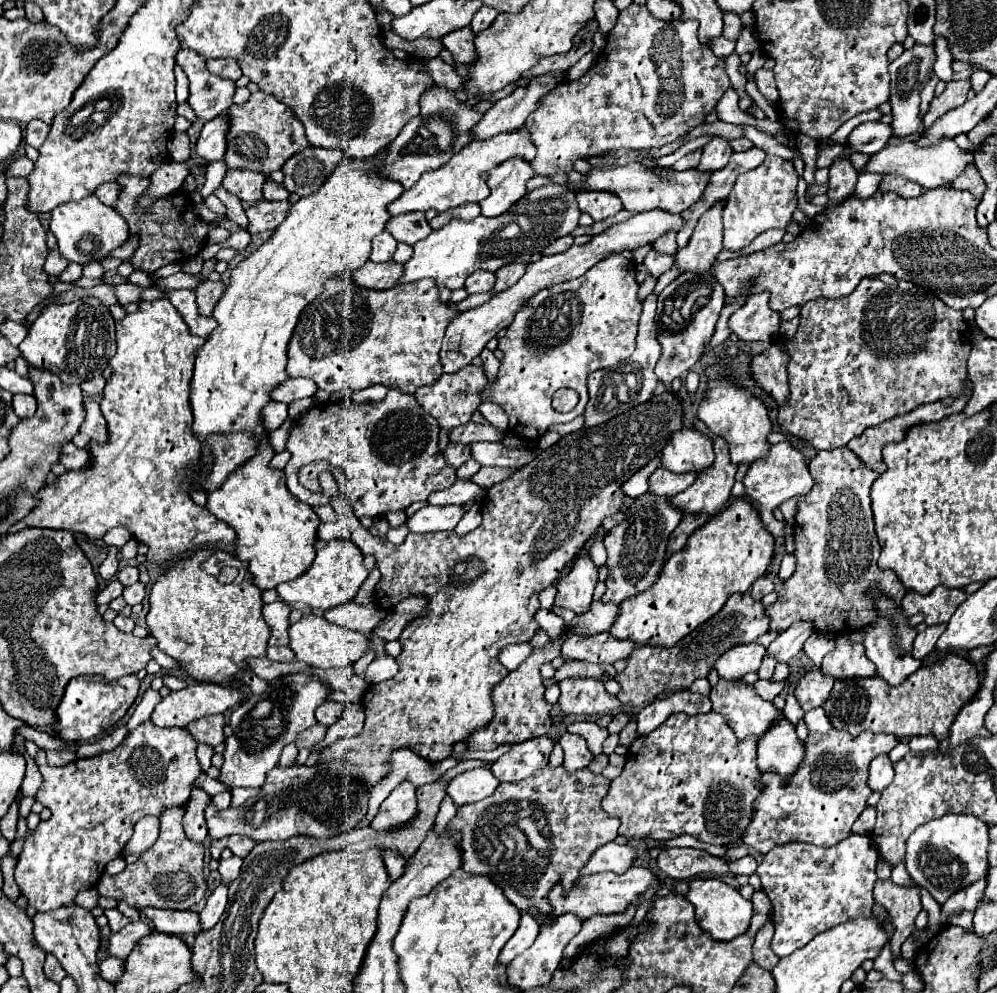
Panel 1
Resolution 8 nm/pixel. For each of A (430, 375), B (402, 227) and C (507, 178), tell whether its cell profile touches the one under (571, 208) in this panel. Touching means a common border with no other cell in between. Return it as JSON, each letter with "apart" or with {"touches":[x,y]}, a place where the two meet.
{"A":{"touches":[420,279]},"B":{"touches":[422,238]},"C":{"touches":[504,210]}}

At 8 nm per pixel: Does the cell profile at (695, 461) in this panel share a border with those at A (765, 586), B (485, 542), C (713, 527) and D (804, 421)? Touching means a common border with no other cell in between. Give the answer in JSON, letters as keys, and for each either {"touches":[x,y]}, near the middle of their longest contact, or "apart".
{"A":"apart","B":{"touches":[669,437]},"C":"apart","D":"apart"}

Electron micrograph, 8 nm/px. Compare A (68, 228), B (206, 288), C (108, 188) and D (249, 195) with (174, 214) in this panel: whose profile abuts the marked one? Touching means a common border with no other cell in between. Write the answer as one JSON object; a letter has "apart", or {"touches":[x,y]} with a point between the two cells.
{"A":{"touches":[123,218]},"B":"apart","C":{"touches":[119,193]},"D":"apart"}

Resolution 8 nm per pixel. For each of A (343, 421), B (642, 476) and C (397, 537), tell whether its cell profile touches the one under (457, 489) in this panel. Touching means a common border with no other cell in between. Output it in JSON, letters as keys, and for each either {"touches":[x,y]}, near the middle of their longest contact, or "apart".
{"A":{"touches":[440,489]},"B":"apart","C":"apart"}

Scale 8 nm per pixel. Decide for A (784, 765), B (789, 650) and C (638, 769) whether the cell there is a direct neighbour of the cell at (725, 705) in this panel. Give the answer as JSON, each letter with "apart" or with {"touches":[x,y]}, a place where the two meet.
{"A":{"touches":[770,726]},"B":"apart","C":{"touches":[732,728]}}

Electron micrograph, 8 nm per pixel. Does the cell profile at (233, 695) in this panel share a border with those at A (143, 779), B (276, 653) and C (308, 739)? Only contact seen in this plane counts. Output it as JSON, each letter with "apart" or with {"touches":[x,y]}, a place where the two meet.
{"A":{"touches":[165,727]},"B":"apart","C":"apart"}

